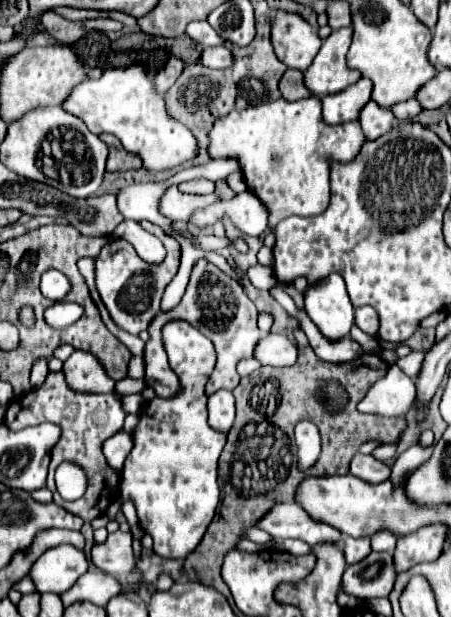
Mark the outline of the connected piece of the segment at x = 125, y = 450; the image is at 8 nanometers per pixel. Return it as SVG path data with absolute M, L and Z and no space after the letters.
M121 430L121 432L117 432L115 436L111 436L111 438L103 444L103 454L107 456L107 462L109 462L113 468L119 468L119 470L121 470L127 454L129 454L131 448L133 448L133 440L131 440L131 438L133 438L131 432Z

